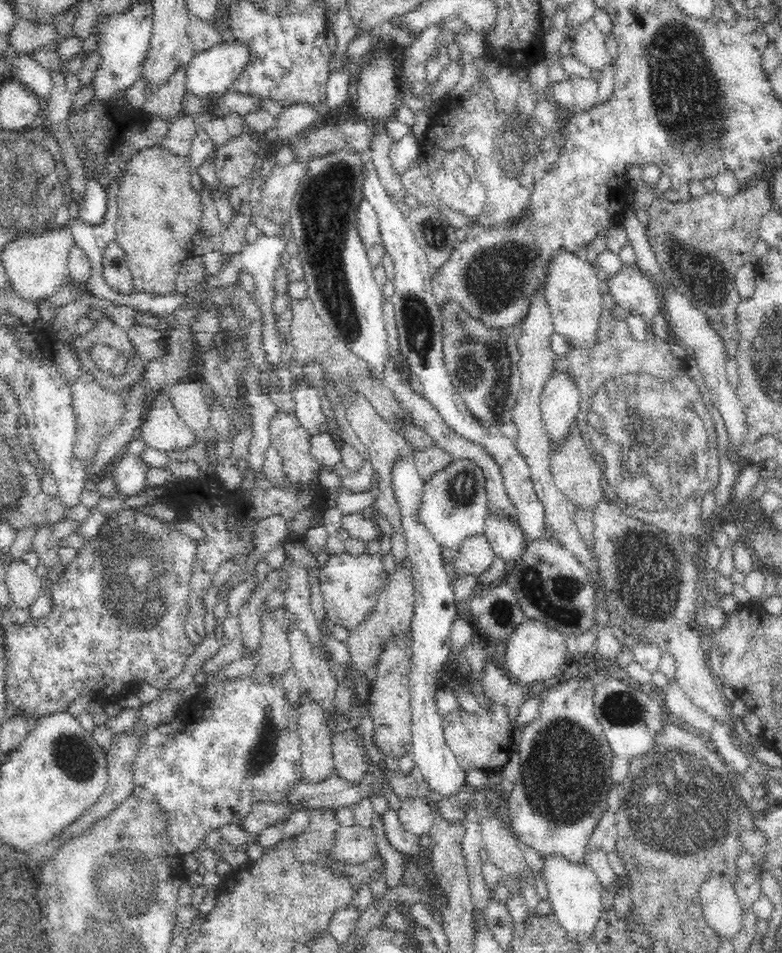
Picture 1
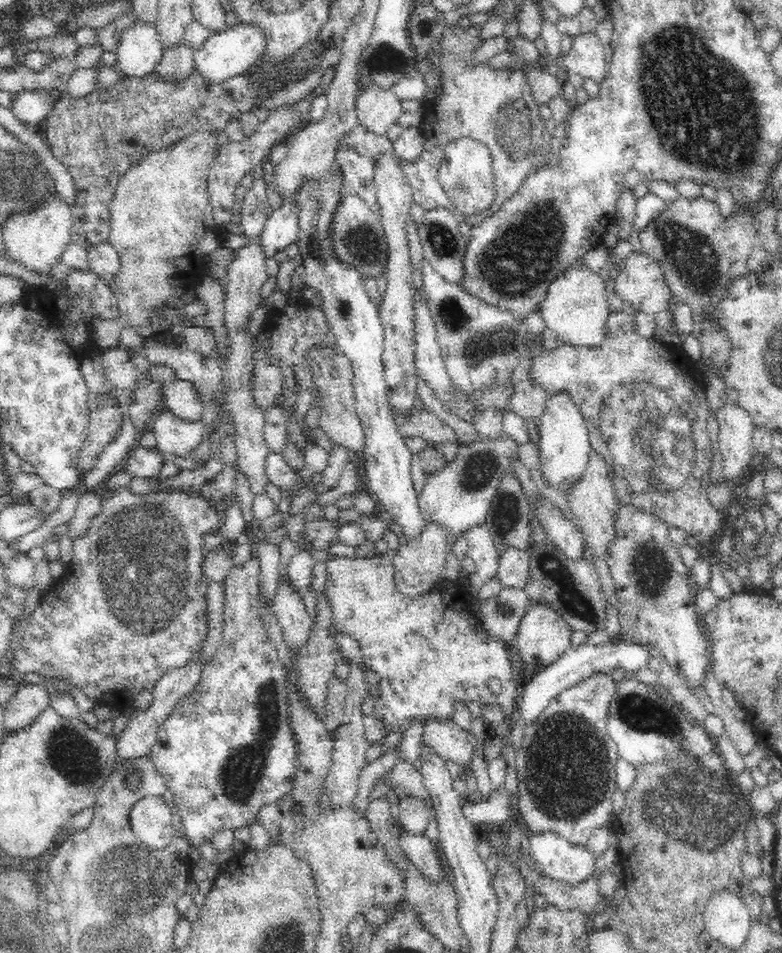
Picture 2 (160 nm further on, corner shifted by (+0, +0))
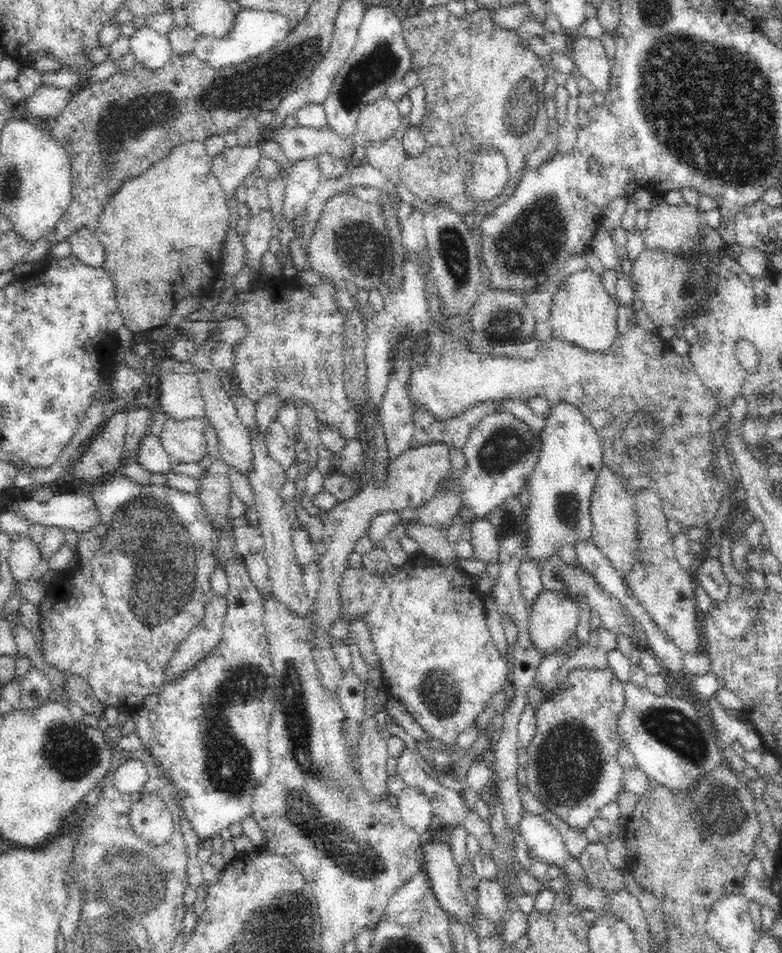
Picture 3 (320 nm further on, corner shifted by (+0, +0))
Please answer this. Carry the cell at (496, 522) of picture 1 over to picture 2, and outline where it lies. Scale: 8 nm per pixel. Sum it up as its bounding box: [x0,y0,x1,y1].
[498,545,529,589]

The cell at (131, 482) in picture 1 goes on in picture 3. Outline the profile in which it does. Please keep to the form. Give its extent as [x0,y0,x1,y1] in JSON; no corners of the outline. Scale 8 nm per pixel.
[134,432,173,474]

